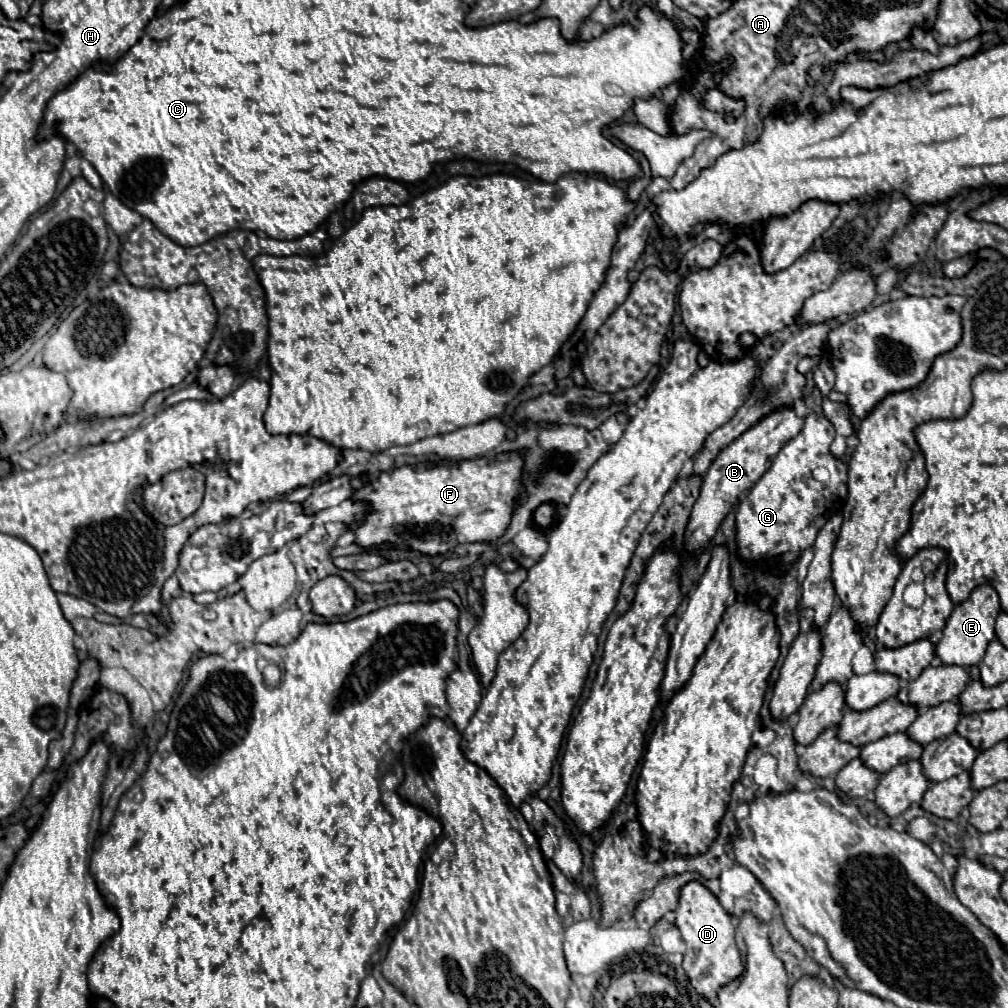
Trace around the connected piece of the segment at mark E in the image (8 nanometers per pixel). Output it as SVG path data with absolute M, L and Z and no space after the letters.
M983 584L983 586L977 586L971 596L957 604L953 608L953 614L949 616L945 628L943 628L943 636L941 640L935 644L935 654L937 658L943 662L943 664L949 664L949 666L975 666L983 660L985 656L985 650L987 650L987 644L995 638L995 618L997 614L1001 612L1001 606L999 606L999 596L997 592L993 590L993 586L989 584Z

